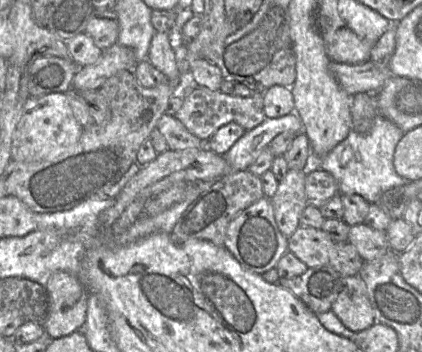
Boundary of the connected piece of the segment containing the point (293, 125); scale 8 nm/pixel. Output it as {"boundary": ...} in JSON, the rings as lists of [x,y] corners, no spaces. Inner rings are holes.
{"boundary":[[[296,112],[268,118],[258,126],[246,131],[234,145],[222,156],[227,161],[230,171],[242,171],[260,155],[268,144],[280,133],[290,131],[295,134],[304,132],[304,125]]]}

